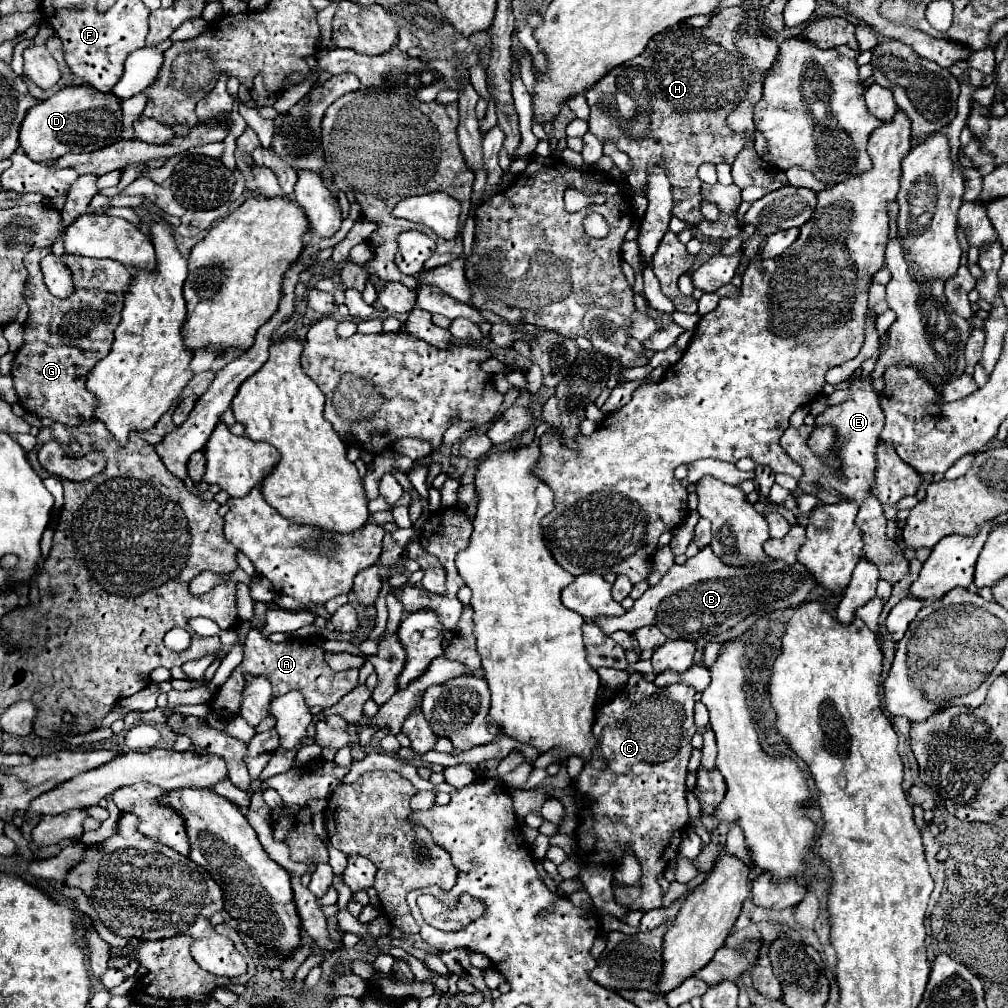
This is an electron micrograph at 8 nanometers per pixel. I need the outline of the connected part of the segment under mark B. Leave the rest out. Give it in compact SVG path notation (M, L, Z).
M711 545L703 547L695 557L687 559L683 565L673 565L657 587L649 587L629 609L619 617L599 615L591 619L605 635L615 631L635 631L639 627L655 625L667 639L687 639L691 643L709 641L737 623L741 623L747 615L759 611L779 611L779 609L795 609L805 603L809 591L817 587L809 569L803 563L787 565L779 559L771 559L767 563L751 563L751 565L727 565L713 551Z

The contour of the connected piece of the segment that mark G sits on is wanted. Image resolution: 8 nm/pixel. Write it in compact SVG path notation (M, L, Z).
M61 255L71 269L73 293L67 299L51 295L39 269L29 273L27 305L29 317L23 323L25 343L15 355L13 383L19 403L37 417L49 417L65 425L79 425L93 419L99 399L87 389L87 373L107 357L113 331L121 321L123 291L131 281L129 269L113 259L93 259L81 255Z

